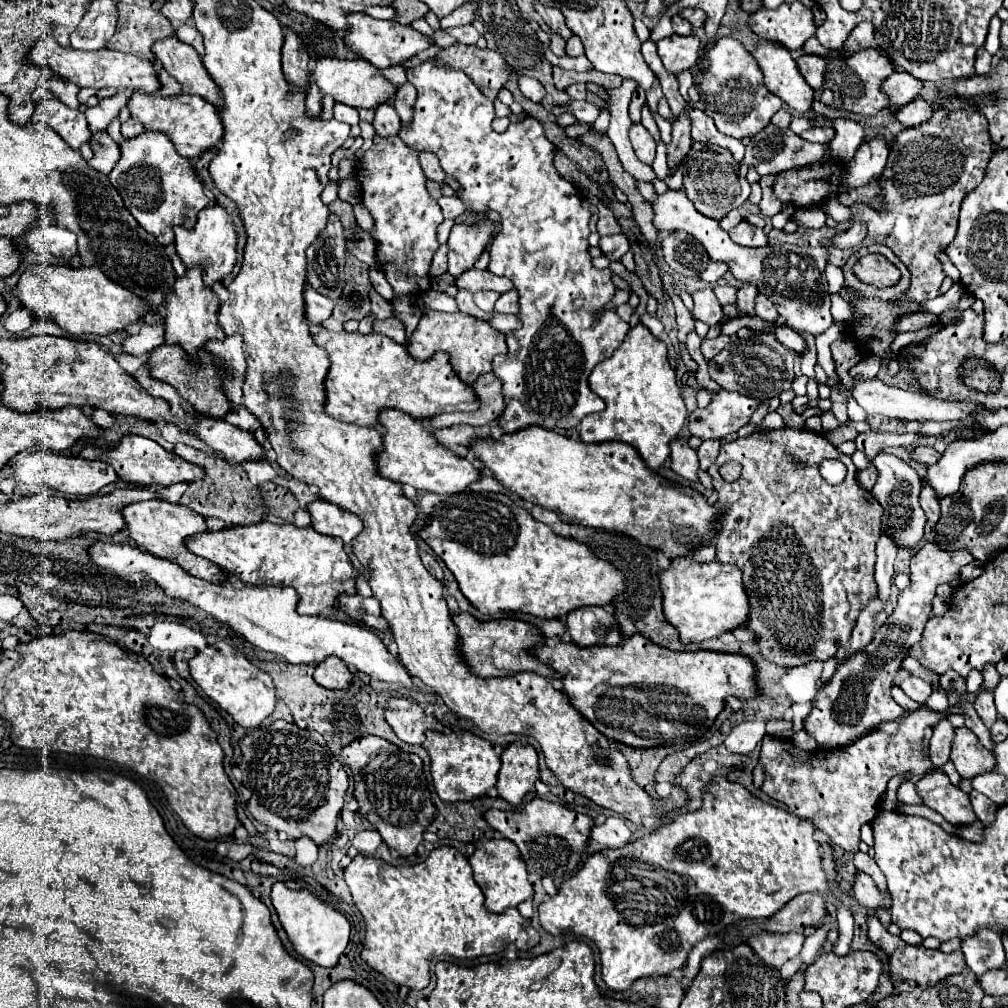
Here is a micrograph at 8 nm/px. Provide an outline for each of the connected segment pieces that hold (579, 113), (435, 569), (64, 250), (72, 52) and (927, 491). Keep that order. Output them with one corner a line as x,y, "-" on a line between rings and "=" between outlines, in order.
571,100
567,106
557,106
557,108
553,108
553,114
555,114
555,116
559,116
559,114
563,114
563,112
573,112
573,114
577,116
577,120
587,122
587,124
589,124
589,122
593,124
593,122
597,120
601,108
595,106
595,104
591,104
591,102
=
421,552
421,560
423,560
423,566
437,578
437,580
441,580
443,582
443,568
441,568
441,564
437,562
437,558
435,556
431,556
431,554
425,554
425,552
=
43,226
35,230
27,230
23,234
23,242
37,254
53,254
57,258
73,258
77,254
75,236
69,230
59,226
=
39,38
29,54
27,54
27,62
35,64
35,66
43,66
49,68
53,74
71,80
73,84
77,84
79,88
107,88
107,86
115,86
119,90
125,88
133,88
139,92
157,92
159,90
159,80
157,80
157,72
153,70
153,62
137,58
133,54
123,54
123,52
113,52
113,50
93,50
93,52
83,52
83,50
75,50
75,48
63,48
55,42
55,38
=
923,482
923,490
921,490
921,508
925,510
925,514
927,514
927,522
931,524
931,528
937,524
937,520
939,520
939,514
941,514
941,510
939,510
939,500
937,500
937,496
935,496
935,492
931,490
931,486
927,486
925,482

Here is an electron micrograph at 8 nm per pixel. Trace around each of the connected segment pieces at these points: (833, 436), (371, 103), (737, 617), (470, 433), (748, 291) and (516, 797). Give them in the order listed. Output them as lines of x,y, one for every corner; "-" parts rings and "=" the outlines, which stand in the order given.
841,424
839,428
829,430
829,432
821,432
821,434
823,434
823,436
825,436
833,446
839,446
839,444
843,444
847,442
847,440
855,440
857,437
857,430
851,428
851,426
=
321,58
315,62
311,70
313,82
321,88
321,92
335,98
335,102
343,102
353,108
375,108
387,102
395,94
395,86
387,82
381,72
365,62
365,60
339,60
339,58
=
675,558
667,570
659,572
663,594
663,614
677,628
683,644
699,644
737,626
749,616
749,600
741,582
741,570
731,564
699,564
689,558
=
449,426
449,428
441,428
433,432
435,440
439,446
445,446
449,452
457,454
457,456
465,456
467,454
467,446
469,442
477,436
477,438
489,438
489,426
=
745,284
739,288
737,292
737,308
743,310
747,316
755,316
755,310
753,310
753,298
759,294
757,286
751,286
751,284
=
525,740
509,744
501,754
501,770
497,780
497,792
509,804
521,804
525,794
533,790
535,780
539,778
537,752

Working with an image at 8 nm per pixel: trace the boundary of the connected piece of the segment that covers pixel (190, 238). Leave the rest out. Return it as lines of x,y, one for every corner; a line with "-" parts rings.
213,204
205,210
201,210
193,230
185,230
179,226
175,230
175,248
177,248
181,262
185,264
187,270
199,266
203,270
203,282
209,288
215,282
221,282
225,276
231,274
231,270
235,266
235,246
237,246
237,236
233,230
233,222
231,222
229,214
225,212
225,208
219,204

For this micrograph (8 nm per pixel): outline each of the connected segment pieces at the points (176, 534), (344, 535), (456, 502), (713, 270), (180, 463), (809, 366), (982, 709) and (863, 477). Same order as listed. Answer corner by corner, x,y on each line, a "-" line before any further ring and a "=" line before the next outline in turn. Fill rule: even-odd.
159,498
129,504
129,506
123,508
121,514
125,518
129,538
133,538
139,548
143,548
143,550
147,550
147,552
151,552
159,558
165,558
165,560
179,564
183,570
187,570
193,576
199,576
199,578
209,580
209,582
221,582
221,578
217,576
217,574
221,574
221,568
215,566
213,562
205,562
205,558
191,554
185,546
187,536
207,530
203,516
199,516
197,512
193,512
193,510
181,506
181,504
171,504
171,502
159,500
=
317,500
309,504
309,514
311,514
311,526
319,534
337,536
345,544
357,538
357,534
361,534
363,530
363,522
355,514
349,514
327,500
=
471,492
451,494
445,502
437,504
429,522
419,536
433,548
433,552
455,574
461,592
483,614
523,612
539,618
561,618
581,606
605,606
621,590
625,576
613,564
597,558
585,544
555,534
549,526
537,522
527,508
517,506
507,494
501,492
=
709,262
707,270
701,272
699,278
701,278
703,282
707,282
707,284
715,284
715,282
719,282
719,280
723,278
725,272
727,272
727,266
725,266
725,264
721,264
721,262
=
127,434
125,438
121,438
121,442
115,448
95,448
95,450
97,450
99,460
111,464
115,468
115,472
119,474
119,478
125,482
131,482
131,484
169,486
175,482
193,482
193,480
203,478
203,468
199,468
187,460
181,460
177,454
165,450
157,442
137,436
137,434
=
802,334
807,343
807,349
802,352
800,357
800,367
804,375
816,380
814,368
817,365
817,351
815,338
811,334
=
979,690
973,702
977,714
981,716
981,720
985,722
987,728
991,728
991,724
997,720
997,710
993,704
993,692
991,690
=
869,466
867,470
861,470
861,472
857,474
857,480
859,480
859,484
861,484
865,490
871,490
873,484
875,484
875,480
877,480
877,470
875,470
873,466

